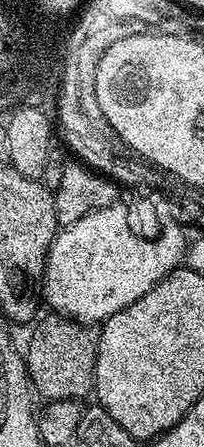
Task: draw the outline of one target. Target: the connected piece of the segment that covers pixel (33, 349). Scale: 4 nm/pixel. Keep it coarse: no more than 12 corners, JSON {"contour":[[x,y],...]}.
{"contour":[[37,322],[24,356],[46,401],[90,397],[99,330]]}

